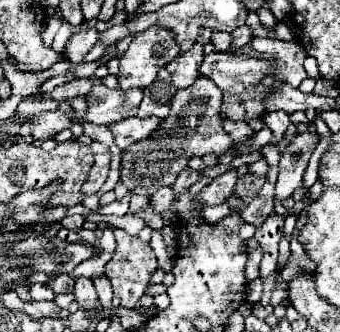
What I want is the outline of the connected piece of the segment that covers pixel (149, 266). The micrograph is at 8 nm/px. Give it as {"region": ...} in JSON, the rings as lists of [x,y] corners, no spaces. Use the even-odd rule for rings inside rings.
{"region":[[[114,229],[114,235],[118,247],[112,261],[106,263],[106,275],[112,281],[114,293],[122,299],[122,305],[132,309],[138,299],[130,297],[144,295],[150,275],[156,271],[156,255],[142,239],[130,243],[130,235],[122,229]]]}

